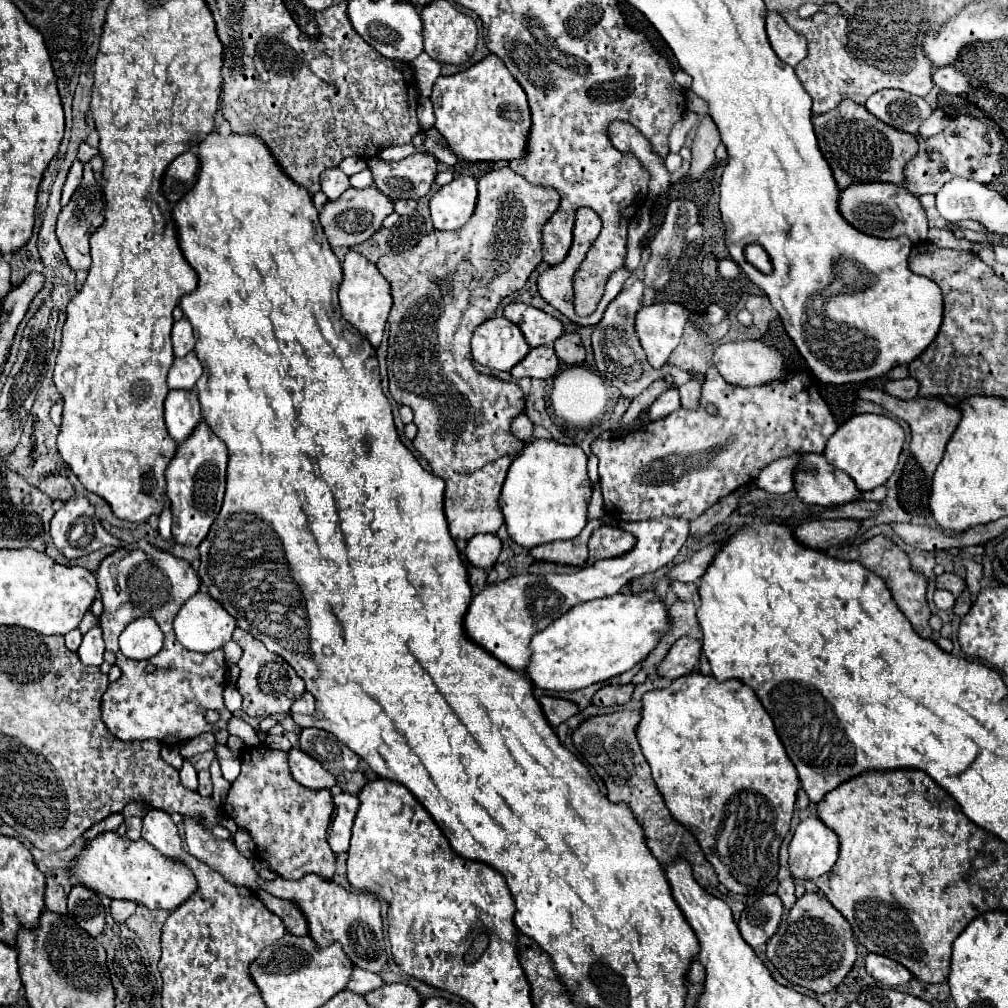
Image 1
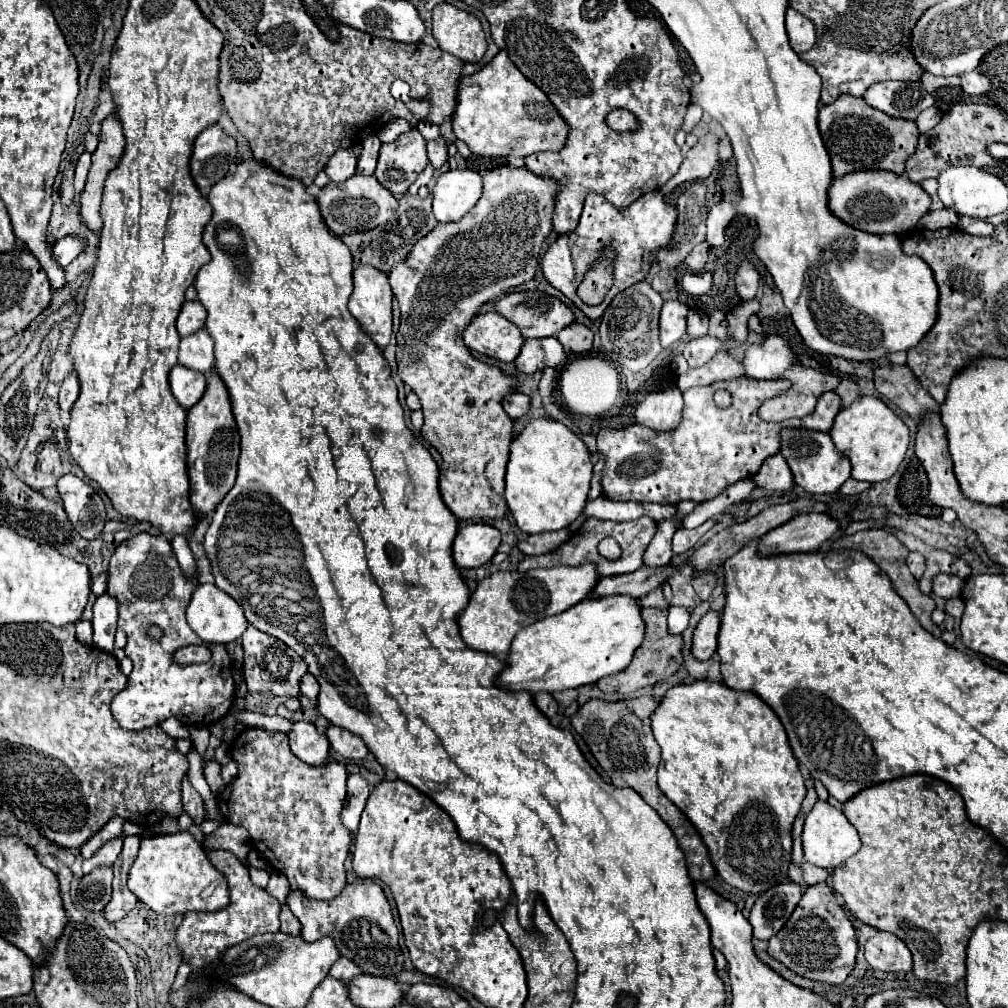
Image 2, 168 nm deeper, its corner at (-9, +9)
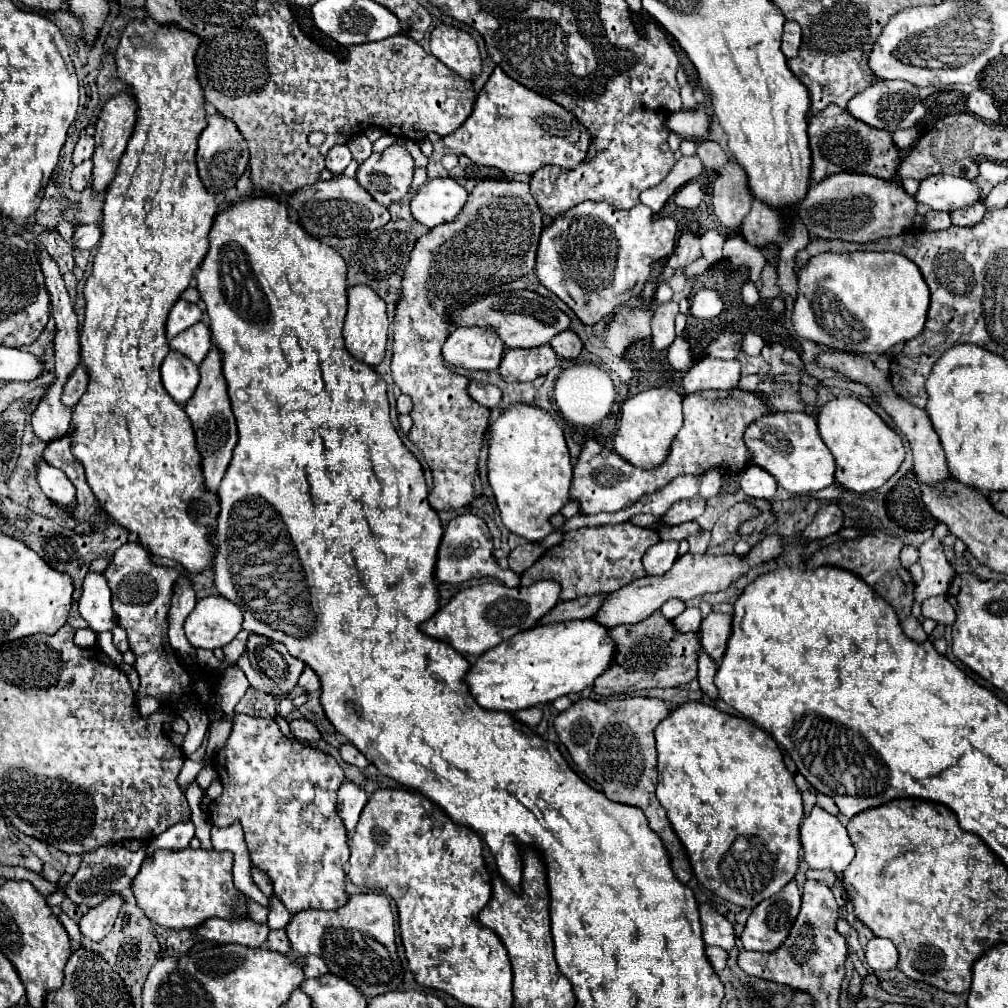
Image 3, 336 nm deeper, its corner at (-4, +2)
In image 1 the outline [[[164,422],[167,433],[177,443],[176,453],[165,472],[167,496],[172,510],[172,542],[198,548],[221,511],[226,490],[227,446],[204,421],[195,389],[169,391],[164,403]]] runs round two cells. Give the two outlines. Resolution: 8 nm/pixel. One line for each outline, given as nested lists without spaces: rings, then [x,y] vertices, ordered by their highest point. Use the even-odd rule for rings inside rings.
[[[195,389],[171,390],[164,403],[167,433],[177,445],[185,442],[204,421]]]
[[[205,421],[193,434],[177,445],[176,453],[166,468],[167,496],[172,510],[172,542],[198,548],[221,511],[226,490],[228,450],[225,442],[211,431]]]

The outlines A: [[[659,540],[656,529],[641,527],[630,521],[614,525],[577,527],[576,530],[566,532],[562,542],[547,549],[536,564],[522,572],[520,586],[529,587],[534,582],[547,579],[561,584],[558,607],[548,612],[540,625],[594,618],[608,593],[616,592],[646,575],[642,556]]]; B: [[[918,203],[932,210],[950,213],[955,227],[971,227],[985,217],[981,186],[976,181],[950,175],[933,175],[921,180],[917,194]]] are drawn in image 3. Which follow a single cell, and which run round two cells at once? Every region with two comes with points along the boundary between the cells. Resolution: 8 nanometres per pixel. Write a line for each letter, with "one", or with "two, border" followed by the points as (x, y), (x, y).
A: two, border (607, 593), (592, 593), (560, 601)
B: two, border (981, 202), (976, 201), (968, 207), (954, 209), (949, 212)

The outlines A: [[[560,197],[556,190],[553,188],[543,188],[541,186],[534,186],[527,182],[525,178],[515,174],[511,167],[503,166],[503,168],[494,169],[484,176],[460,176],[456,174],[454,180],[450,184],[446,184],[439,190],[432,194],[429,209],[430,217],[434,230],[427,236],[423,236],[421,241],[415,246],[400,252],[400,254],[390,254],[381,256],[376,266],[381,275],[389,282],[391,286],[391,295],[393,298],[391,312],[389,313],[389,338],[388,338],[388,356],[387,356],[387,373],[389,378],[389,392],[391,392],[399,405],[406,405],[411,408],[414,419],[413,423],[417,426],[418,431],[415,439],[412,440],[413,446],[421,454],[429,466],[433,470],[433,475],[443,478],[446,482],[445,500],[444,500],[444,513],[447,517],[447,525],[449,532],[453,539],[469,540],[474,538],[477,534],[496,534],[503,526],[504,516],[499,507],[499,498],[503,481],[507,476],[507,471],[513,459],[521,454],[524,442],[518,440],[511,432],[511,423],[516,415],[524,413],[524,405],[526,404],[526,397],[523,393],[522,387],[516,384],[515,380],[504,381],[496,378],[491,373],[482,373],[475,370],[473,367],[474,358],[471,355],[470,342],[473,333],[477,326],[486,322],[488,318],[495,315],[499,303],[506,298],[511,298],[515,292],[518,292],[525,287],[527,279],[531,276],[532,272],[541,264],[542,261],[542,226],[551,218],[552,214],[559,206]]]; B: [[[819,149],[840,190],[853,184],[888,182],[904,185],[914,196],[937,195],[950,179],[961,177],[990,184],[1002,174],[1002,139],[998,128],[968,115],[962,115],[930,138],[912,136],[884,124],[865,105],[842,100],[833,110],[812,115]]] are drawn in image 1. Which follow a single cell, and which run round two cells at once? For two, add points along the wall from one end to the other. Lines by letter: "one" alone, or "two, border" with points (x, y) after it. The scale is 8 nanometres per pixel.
A: two, border (477, 176), (477, 197), (471, 217), (454, 231), (434, 229)
B: two, border (918, 137), (916, 154), (903, 169), (904, 184)

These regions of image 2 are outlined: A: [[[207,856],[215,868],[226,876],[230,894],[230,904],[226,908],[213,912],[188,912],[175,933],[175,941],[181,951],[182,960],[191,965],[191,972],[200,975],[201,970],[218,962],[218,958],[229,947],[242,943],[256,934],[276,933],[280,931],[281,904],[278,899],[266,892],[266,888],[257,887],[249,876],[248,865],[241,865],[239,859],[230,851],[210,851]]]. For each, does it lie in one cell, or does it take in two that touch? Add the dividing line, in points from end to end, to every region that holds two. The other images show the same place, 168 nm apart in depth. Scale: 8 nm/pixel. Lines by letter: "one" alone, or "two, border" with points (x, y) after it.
A: one

